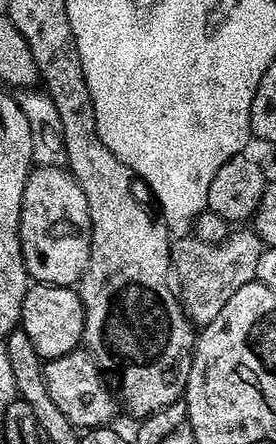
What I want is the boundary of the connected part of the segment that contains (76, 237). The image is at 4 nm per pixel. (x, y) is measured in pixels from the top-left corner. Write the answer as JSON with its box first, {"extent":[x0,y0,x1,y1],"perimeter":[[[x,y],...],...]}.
{"extent":[20,166,92,286],"perimeter":[[[36,166],[26,180],[20,209],[20,247],[24,267],[33,283],[71,286],[79,283],[88,269],[92,225],[82,188],[59,166]]]}

